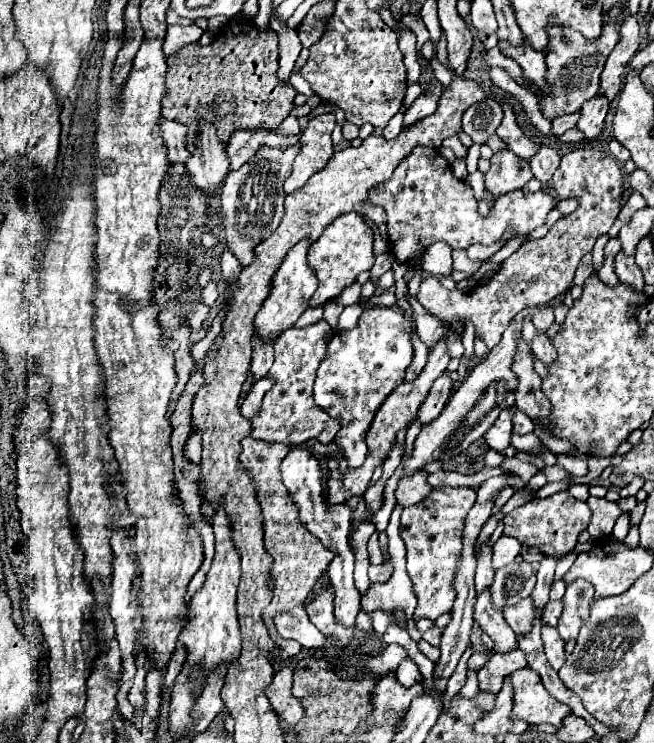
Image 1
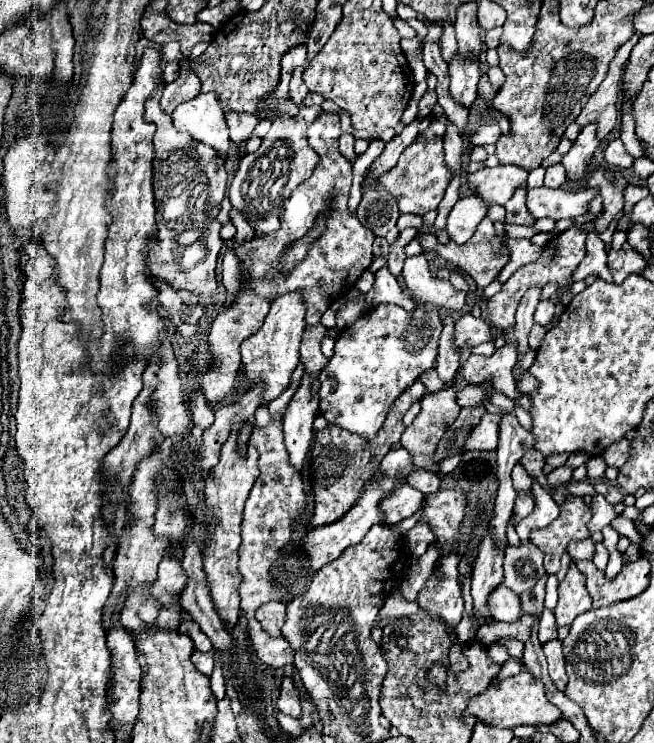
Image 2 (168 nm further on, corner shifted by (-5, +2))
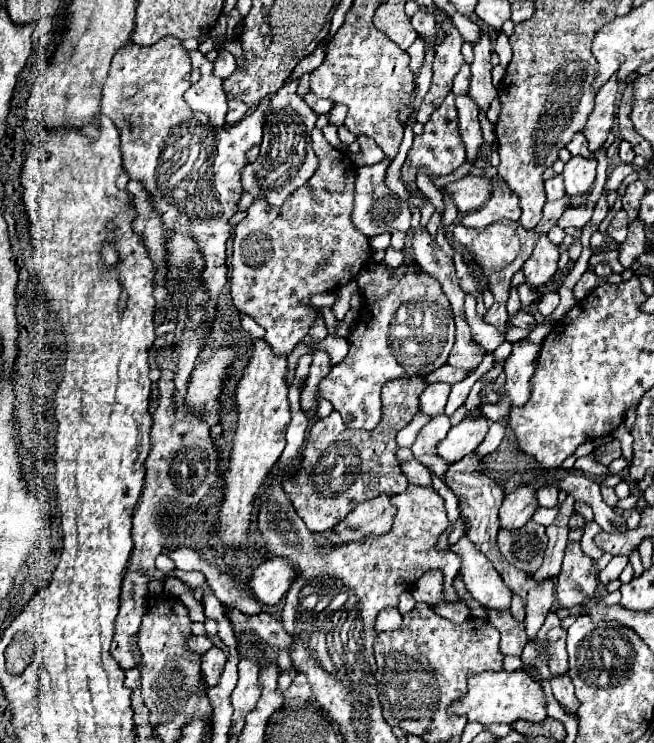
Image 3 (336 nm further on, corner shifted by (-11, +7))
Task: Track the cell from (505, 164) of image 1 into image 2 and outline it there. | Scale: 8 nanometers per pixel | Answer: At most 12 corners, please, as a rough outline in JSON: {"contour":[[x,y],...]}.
{"contour":[[497,165],[467,177],[467,187],[503,205],[527,183],[519,165]]}

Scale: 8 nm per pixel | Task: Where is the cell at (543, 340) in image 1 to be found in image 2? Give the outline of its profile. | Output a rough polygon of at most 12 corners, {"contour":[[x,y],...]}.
{"contour":[[533,325],[529,347],[537,349],[547,333],[547,327]]}

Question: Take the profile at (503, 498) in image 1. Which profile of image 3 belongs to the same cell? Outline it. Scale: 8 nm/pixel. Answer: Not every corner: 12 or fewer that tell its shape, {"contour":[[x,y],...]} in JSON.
{"contour":[[513,344],[505,360],[505,392],[511,406],[531,394],[539,346]]}

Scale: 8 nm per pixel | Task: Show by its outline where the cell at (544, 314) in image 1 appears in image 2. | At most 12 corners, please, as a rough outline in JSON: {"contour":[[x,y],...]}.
{"contour":[[541,301],[535,311],[535,323],[547,325],[555,315],[553,301]]}

